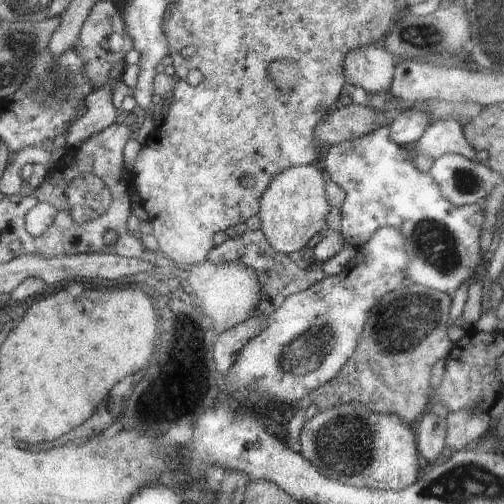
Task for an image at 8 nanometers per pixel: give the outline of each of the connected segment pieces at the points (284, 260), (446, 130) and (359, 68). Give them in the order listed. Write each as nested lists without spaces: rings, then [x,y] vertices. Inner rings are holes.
[[[247,229],[243,235],[231,239],[230,237],[220,245],[213,246],[208,252],[208,260],[213,265],[225,265],[229,262],[228,258],[238,258],[236,262],[245,264],[250,268],[256,268],[256,274],[260,283],[261,299],[258,303],[255,316],[268,316],[291,294],[306,290],[313,284],[320,282],[325,277],[321,263],[315,261],[310,266],[302,265],[292,261],[287,254],[274,251],[266,238],[266,235],[259,230]],[[244,250],[244,256],[242,256]],[[256,252],[256,258],[254,258]]]
[[[452,116],[432,121],[416,144],[416,154],[426,153],[434,159],[446,153],[458,153],[471,161],[477,160],[476,150],[465,139],[459,119]]]
[[[380,42],[376,45],[369,44],[355,48],[346,54],[343,60],[345,82],[363,88],[367,93],[389,91],[397,60],[395,56]]]

